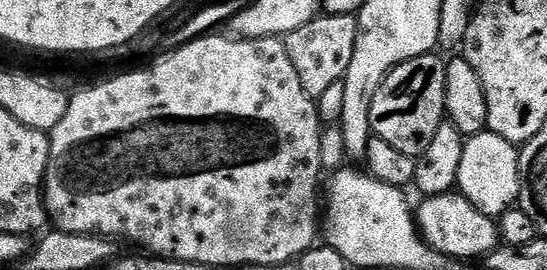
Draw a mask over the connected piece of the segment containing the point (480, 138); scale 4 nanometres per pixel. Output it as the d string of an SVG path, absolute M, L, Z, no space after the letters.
M487 129L471 136L464 144L458 191L482 213L493 217L503 215L520 198L520 153L517 144Z

